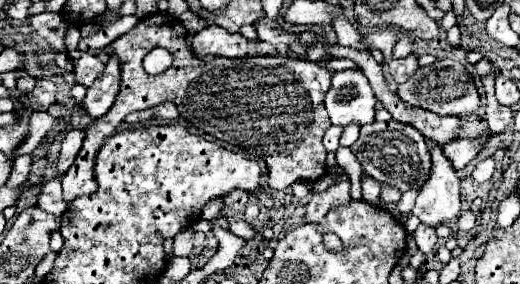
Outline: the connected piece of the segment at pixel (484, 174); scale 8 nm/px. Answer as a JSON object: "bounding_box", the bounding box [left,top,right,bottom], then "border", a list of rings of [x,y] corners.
{"bounding_box":[472,158,496,183],"border":[[[486,158],[477,164],[477,167],[472,172],[472,177],[478,183],[483,183],[491,179],[495,172],[496,164],[493,158]]]}

